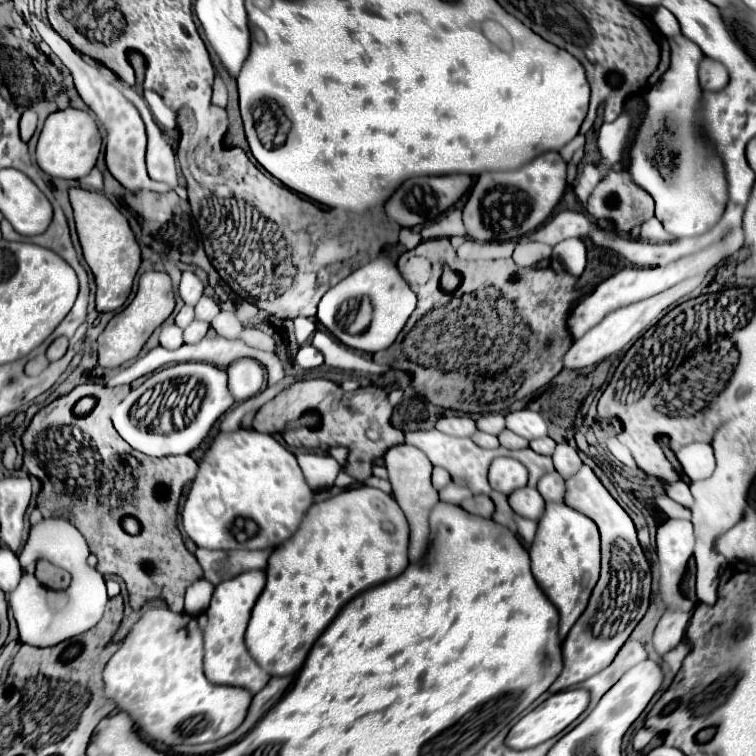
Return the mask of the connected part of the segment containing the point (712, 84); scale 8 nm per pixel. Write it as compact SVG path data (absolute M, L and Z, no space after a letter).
M705 57L699 65L699 83L703 91L721 91L729 83L727 69L709 57Z

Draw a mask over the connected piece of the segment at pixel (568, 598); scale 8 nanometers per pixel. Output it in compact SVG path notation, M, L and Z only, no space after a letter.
M547 503L539 519L535 541L529 549L531 571L537 585L559 611L559 639L563 641L573 623L587 607L593 585L599 579L599 531L597 525L583 513L565 503Z

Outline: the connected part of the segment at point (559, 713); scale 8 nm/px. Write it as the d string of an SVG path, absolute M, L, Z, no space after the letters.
M567 689L567 691L559 691L555 695L551 695L549 699L545 699L541 705L537 705L533 711L529 711L525 717L521 717L511 731L505 737L505 745L513 747L513 749L529 749L535 747L551 737L555 737L557 733L561 733L569 723L573 723L589 705L589 693L585 689Z

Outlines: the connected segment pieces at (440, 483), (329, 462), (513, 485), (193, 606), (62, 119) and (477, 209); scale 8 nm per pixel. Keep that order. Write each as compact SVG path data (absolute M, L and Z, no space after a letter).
M433 467L433 487L435 487L437 491L441 491L441 489L447 487L449 483L451 483L449 473L447 473L445 469L441 469L441 467Z
M295 453L303 475L307 479L307 485L313 491L331 489L335 483L335 477L341 471L341 465L331 455L317 455L317 453Z
M497 457L489 467L489 483L495 491L505 495L527 485L527 469L511 457Z
M205 579L195 581L185 595L185 611L193 613L193 615L201 615L201 611L205 611L209 607L211 595L213 595L213 585L207 583Z
M69 107L65 111L55 111L47 117L37 141L35 161L49 177L81 179L95 167L99 151L101 151L101 135L95 119L85 111Z
M549 151L513 173L481 173L465 207L463 223L473 241L513 241L535 231L555 209L565 191L565 161Z

